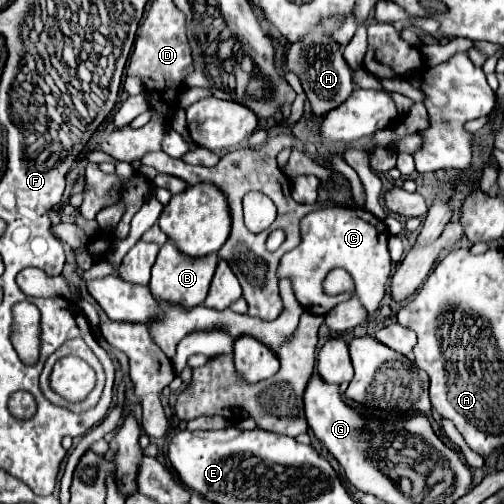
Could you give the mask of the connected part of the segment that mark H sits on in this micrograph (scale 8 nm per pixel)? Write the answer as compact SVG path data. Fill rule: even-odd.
M325 18L325 22L321 22L301 42L289 44L285 56L285 68L299 76L299 82L307 94L307 100L311 104L311 118L325 116L331 108L345 102L353 92L351 68L343 58L343 48L331 40L331 32L337 30L337 26L341 26L341 18Z

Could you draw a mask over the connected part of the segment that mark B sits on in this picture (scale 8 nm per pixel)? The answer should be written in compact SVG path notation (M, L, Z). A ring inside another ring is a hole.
M167 242L161 246L157 262L153 264L149 290L161 302L173 302L173 306L181 306L183 310L191 310L193 306L203 304L205 294L209 292L209 284L211 284L217 262L219 262L217 254L209 254L203 258L189 258L189 256L177 252L177 248L171 242Z

